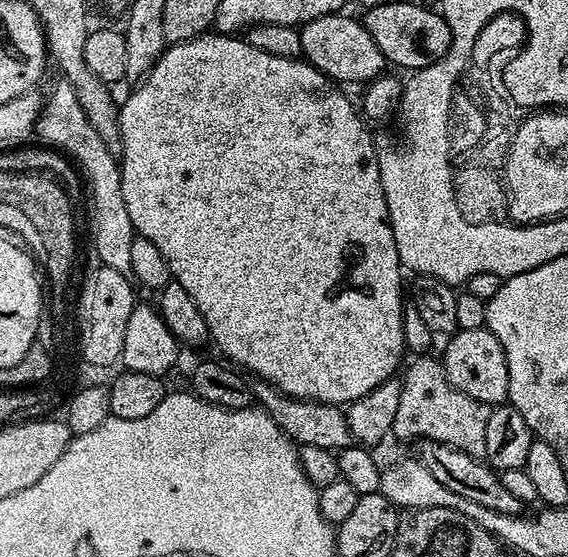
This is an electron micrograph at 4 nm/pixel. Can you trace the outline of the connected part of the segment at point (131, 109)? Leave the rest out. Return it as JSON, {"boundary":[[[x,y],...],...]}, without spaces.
{"boundary":[[[207,31],[190,41],[171,44],[148,76],[141,78],[139,85],[142,86],[127,95],[126,102],[121,102],[118,111],[122,190],[124,203],[128,203],[128,219],[132,219],[137,236],[152,239],[152,243],[160,247],[164,259],[168,259],[171,278],[178,281],[180,287],[192,295],[192,303],[200,307],[200,315],[204,315],[210,332],[209,340],[212,345],[214,341],[215,347],[223,353],[221,356],[290,397],[339,407],[349,405],[368,395],[368,391],[380,383],[391,380],[403,364],[402,353],[407,352],[402,318],[404,269],[398,260],[384,187],[380,183],[378,149],[355,102],[353,105],[338,90],[341,88],[309,61],[268,55],[268,51],[252,47],[241,36],[217,31]]]}

